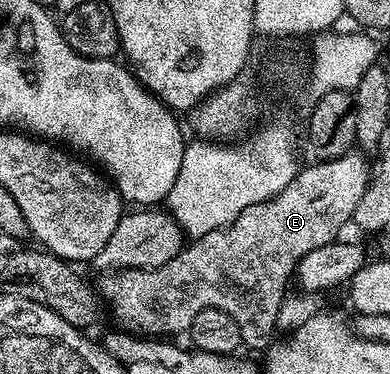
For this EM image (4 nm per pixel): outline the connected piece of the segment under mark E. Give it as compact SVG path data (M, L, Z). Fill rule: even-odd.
M351 151L340 155L331 161L318 161L307 167L299 168L298 174L292 179L292 183L288 183L288 187L284 187L284 191L280 191L280 195L276 195L272 199L268 199L264 203L256 203L252 207L248 207L244 211L240 211L240 215L230 225L225 225L223 229L212 231L208 235L191 240L177 255L172 259L168 259L168 263L164 263L155 269L120 269L117 271L106 271L101 274L102 277L96 281L98 296L102 298L108 313L111 313L116 320L119 321L121 328L126 331L133 331L138 335L170 335L166 333L182 333L185 334L192 327L192 319L196 319L196 315L205 309L219 309L220 311L228 311L228 315L232 315L232 319L236 319L236 323L240 323L240 331L242 332L243 346L248 350L259 349L265 351L270 348L276 337L278 329L278 308L281 307L284 298L287 296L286 280L291 280L292 274L295 272L297 265L310 251L314 251L324 244L332 243L339 240L342 228L347 224L351 224L356 207L360 203L360 199L364 195L364 191L370 186L372 176L372 165L366 162L367 154L362 151Z

